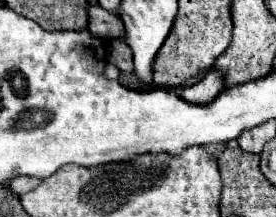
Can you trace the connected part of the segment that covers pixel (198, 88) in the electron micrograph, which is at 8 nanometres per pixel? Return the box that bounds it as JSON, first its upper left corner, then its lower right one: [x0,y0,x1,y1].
[181,68,225,104]

